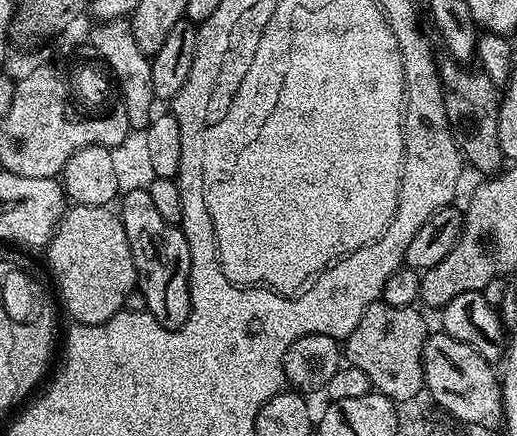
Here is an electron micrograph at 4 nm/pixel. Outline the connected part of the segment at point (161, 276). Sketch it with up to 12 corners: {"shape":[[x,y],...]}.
{"shape":[[146,187],[122,193],[122,222],[162,328],[191,313],[191,243]]}

